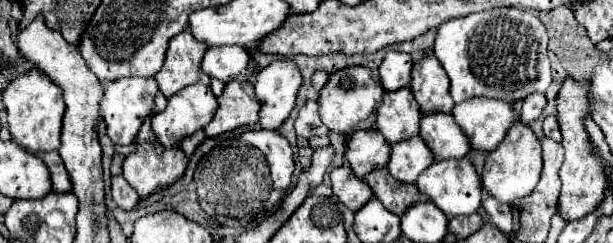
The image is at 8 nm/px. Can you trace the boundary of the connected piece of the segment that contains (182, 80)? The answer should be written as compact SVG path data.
M185 29L183 33L179 33L169 41L165 63L161 71L155 75L159 91L167 99L187 85L211 83L211 79L203 75L199 69L205 51L207 51L207 45L199 45L199 41L191 37L189 29Z

